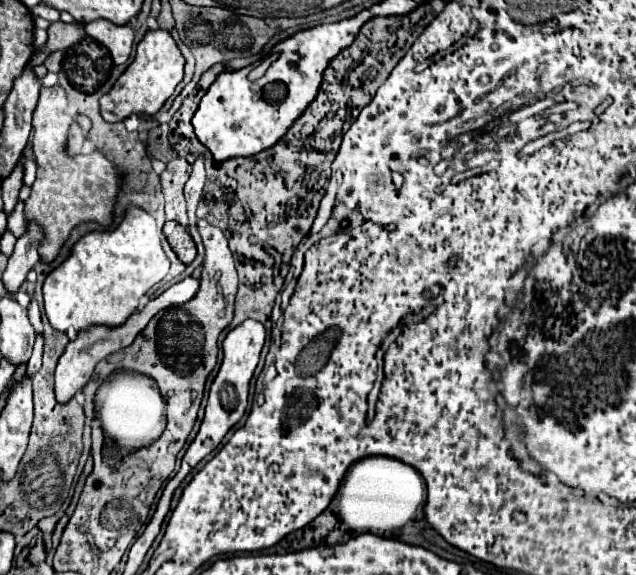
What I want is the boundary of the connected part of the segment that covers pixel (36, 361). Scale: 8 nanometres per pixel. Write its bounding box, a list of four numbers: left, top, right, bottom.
[25,334,44,377]

